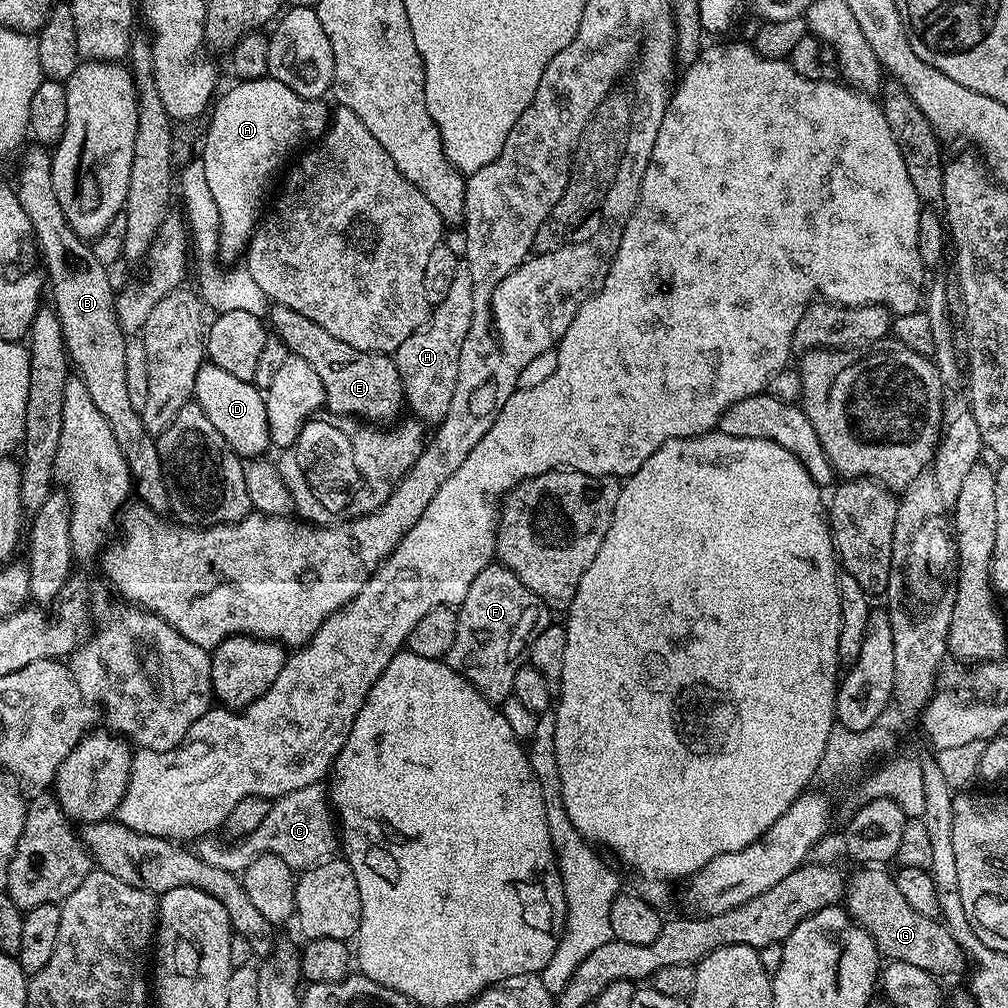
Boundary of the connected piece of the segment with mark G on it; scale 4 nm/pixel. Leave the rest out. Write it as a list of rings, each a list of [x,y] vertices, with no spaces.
[[[866,866],[858,870],[848,882],[844,900],[846,910],[857,924],[870,933],[881,957],[910,962],[912,966],[925,969],[934,976],[950,976],[967,969],[966,957],[943,921],[912,910],[890,872],[886,873],[878,866]]]

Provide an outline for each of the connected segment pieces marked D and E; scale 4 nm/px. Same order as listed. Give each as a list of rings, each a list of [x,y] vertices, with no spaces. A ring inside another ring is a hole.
[[[205,363],[196,375],[195,403],[214,422],[214,430],[226,438],[237,456],[241,458],[260,458],[265,455],[267,448],[272,444],[268,433],[268,418],[264,405],[265,393],[256,389],[257,385],[250,380],[234,378],[234,374],[226,374],[226,370],[216,367],[215,364]]]
[[[277,303],[270,308],[270,328],[280,335],[291,355],[306,358],[306,362],[314,366],[314,372],[322,378],[324,403],[329,413],[355,416],[377,426],[388,426],[401,415],[400,411],[405,410],[402,378],[391,355],[354,350],[354,346],[346,346],[346,342],[334,338],[330,330],[322,330],[318,322],[310,322],[310,318],[298,314],[298,310]]]

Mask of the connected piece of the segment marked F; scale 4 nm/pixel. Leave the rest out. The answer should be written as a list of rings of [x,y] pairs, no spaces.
[[[493,562],[474,578],[470,594],[458,605],[456,617],[458,634],[448,651],[447,664],[462,673],[490,703],[502,705],[512,696],[514,674],[526,663],[528,645],[553,623],[553,613],[505,564]]]

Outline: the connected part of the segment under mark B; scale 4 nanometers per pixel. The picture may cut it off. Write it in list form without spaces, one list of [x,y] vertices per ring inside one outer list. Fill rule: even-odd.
[[[32,142],[19,156],[20,169],[14,179],[14,191],[18,202],[22,202],[22,210],[26,210],[26,218],[30,218],[50,292],[52,288],[51,303],[60,319],[68,359],[75,369],[77,366],[80,370],[79,379],[90,390],[90,398],[94,398],[102,416],[110,422],[112,433],[118,438],[118,446],[122,446],[132,470],[139,503],[145,504],[152,512],[167,513],[172,507],[172,499],[168,497],[168,483],[164,480],[160,445],[157,437],[146,430],[126,391],[126,333],[116,317],[116,292],[108,277],[109,269],[95,257],[91,247],[72,229],[70,222],[66,222],[66,214],[62,214],[62,206],[58,206],[52,177],[52,152],[45,145]]]

